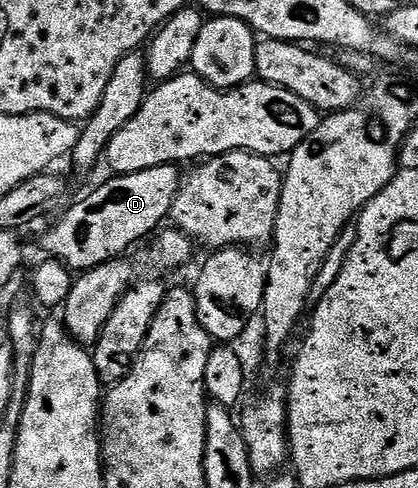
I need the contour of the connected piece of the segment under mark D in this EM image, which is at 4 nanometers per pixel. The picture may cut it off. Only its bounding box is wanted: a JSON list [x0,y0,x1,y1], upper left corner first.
[44,164,182,273]

